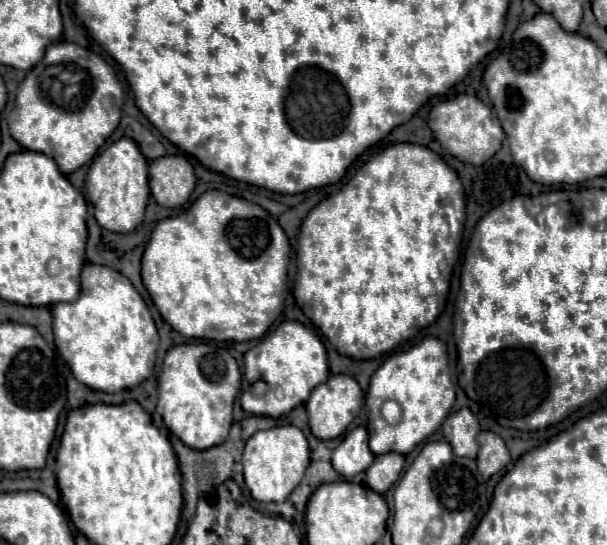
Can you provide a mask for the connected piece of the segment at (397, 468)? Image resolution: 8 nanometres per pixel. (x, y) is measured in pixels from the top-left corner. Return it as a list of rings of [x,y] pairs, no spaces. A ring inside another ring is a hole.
[[[388,452],[382,456],[376,456],[372,462],[372,468],[366,472],[366,484],[370,490],[384,494],[402,474],[404,468],[404,456],[396,452]]]

